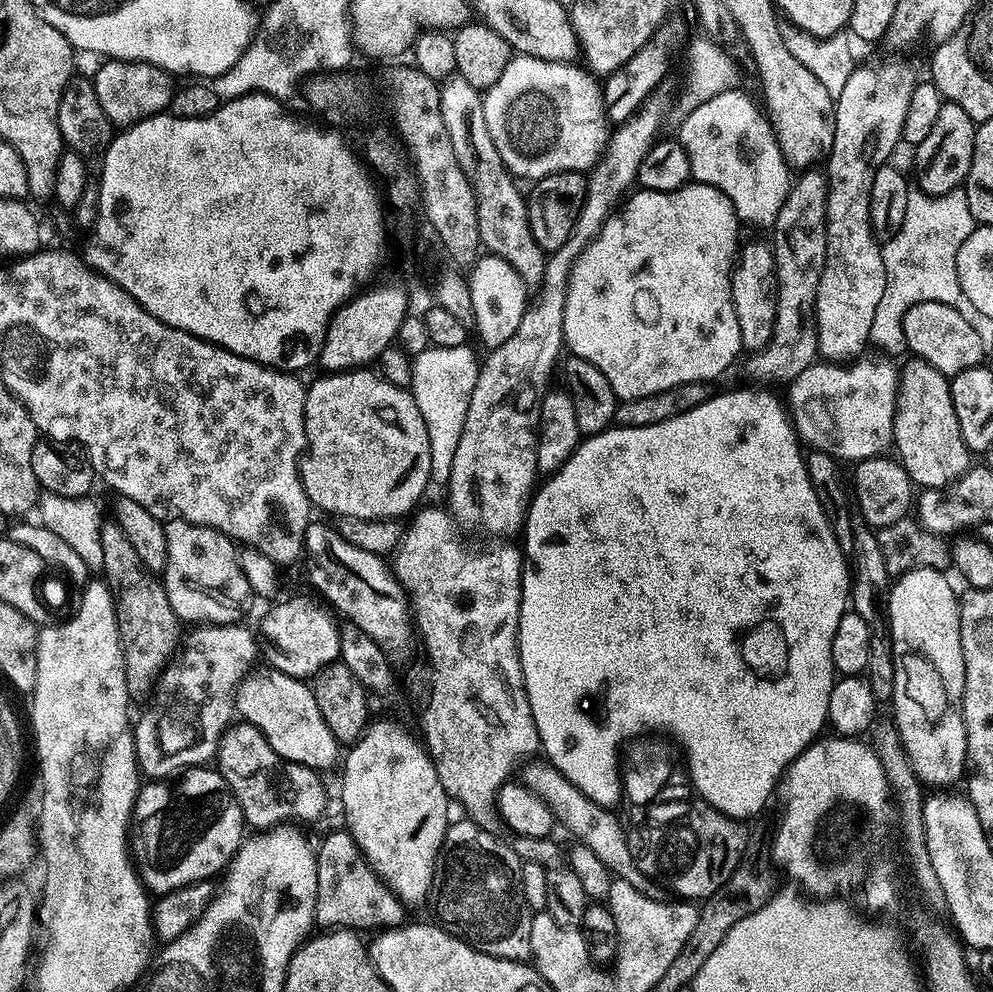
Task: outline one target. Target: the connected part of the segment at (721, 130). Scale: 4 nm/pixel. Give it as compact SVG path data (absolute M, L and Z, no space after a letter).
M740 91L723 92L710 98L710 102L702 102L698 110L690 113L685 120L679 121L678 139L686 150L686 158L690 158L692 180L722 190L722 194L730 198L736 217L745 225L757 224L758 227L767 229L778 218L778 210L782 210L782 202L786 202L788 197L790 165L784 160L761 105L757 101L755 104L746 93Z

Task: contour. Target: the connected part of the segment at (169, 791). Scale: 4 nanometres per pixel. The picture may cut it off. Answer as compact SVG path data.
M192 766L181 776L173 788L145 783L136 796L130 852L145 889L152 894L173 892L199 880L219 877L246 836L239 802L215 767Z

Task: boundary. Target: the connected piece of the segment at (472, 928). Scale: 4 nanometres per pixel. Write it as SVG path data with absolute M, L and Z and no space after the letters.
M460 818L460 821L449 823L440 854L436 857L436 869L432 879L430 904L436 907L435 919L439 927L468 941L478 952L488 956L497 956L500 960L527 961L532 955L530 946L530 926L534 910L526 902L520 885L520 860L508 842L500 841L501 837L494 832L482 830L472 820Z

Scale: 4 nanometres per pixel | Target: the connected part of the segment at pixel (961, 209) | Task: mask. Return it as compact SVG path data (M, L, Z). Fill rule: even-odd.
M963 187L940 195L932 195L921 190L909 191L906 198L906 218L902 218L902 226L882 248L886 266L886 290L882 290L882 299L878 302L878 310L874 313L874 322L870 322L870 344L873 349L876 347L882 352L880 354L887 354L889 357L900 351L903 353L907 349L904 316L914 306L922 302L942 302L953 306L961 303L956 259L962 242L966 242L966 238L975 227L977 222L970 214L968 194Z

